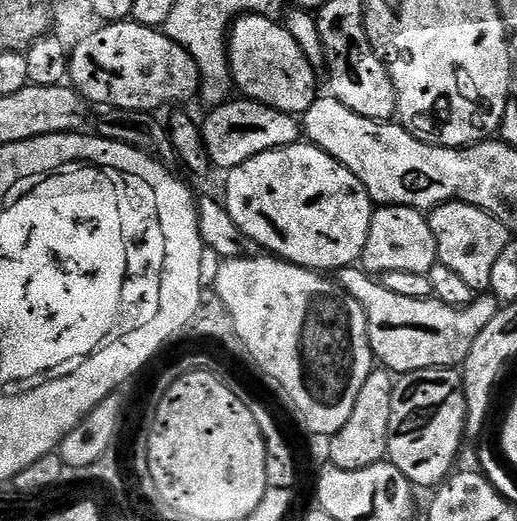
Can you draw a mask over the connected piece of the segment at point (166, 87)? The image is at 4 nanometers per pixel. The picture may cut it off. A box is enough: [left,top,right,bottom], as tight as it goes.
[69,19,199,112]

